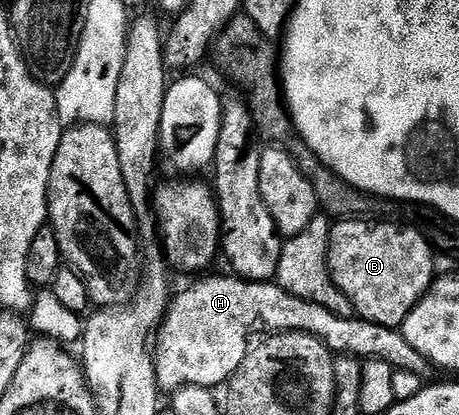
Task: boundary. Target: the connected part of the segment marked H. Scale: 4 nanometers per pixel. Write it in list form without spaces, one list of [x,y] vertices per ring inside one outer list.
[[[233,274],[209,276],[173,297],[156,340],[157,345],[186,362],[189,383],[211,390],[217,389],[217,384],[225,385],[240,362],[244,362],[252,344],[250,339],[261,332],[307,332],[320,338],[339,357],[359,356],[362,362],[383,360],[399,373],[411,372],[414,376],[426,376],[432,371],[430,360],[420,350],[412,350],[398,328],[380,326],[353,315],[340,318],[316,302],[288,294],[276,282],[243,280]]]

